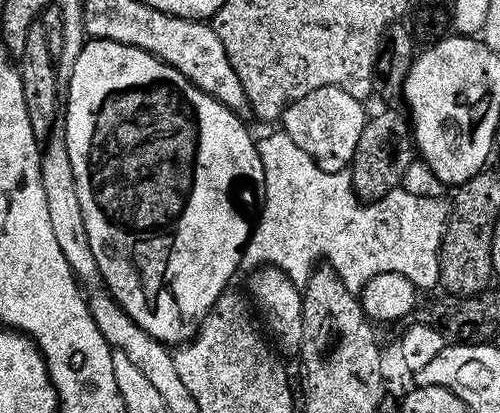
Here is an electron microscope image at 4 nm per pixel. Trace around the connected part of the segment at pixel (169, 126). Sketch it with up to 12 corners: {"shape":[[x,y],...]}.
{"shape":[[89,40],[62,128],[103,284],[169,347],[242,269],[260,150]]}

